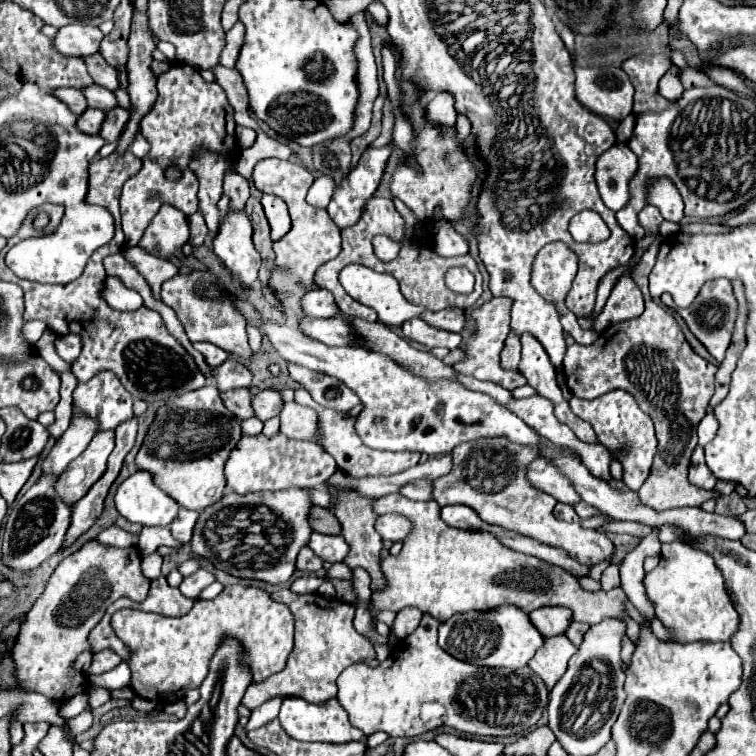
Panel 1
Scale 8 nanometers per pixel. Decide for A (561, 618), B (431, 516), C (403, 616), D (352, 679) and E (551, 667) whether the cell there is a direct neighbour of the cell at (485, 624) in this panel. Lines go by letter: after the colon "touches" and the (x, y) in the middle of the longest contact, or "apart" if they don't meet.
A: touches (533, 624)
B: touches (488, 609)
C: apart
D: touches (470, 662)
E: touches (535, 652)

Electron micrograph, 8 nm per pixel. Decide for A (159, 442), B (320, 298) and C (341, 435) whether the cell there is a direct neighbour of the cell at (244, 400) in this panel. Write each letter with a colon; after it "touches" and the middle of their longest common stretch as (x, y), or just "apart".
A: touches (228, 408)
B: apart
C: apart

